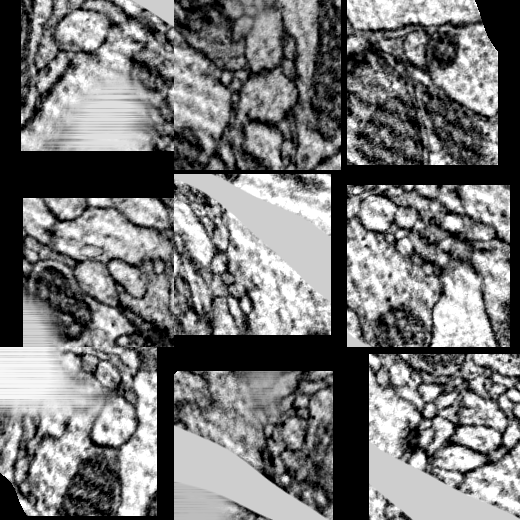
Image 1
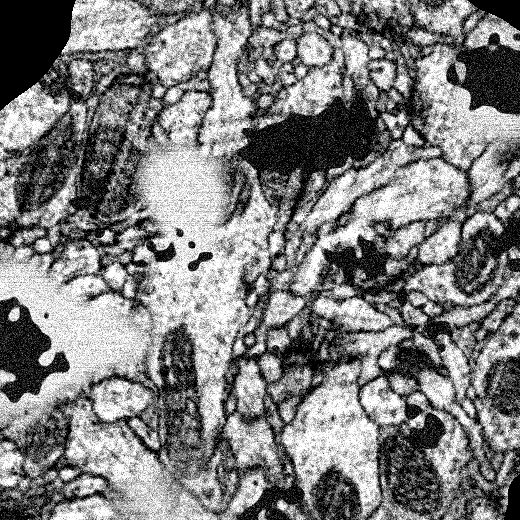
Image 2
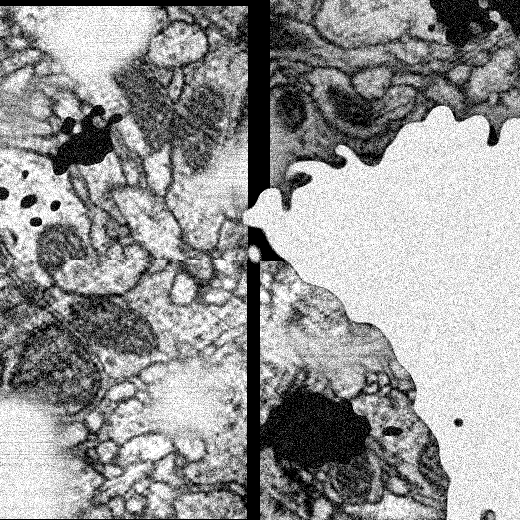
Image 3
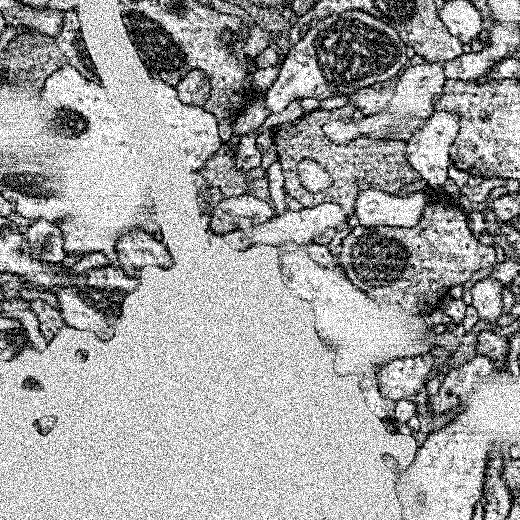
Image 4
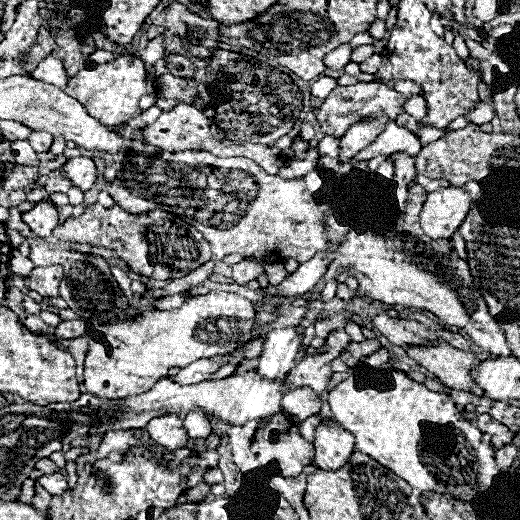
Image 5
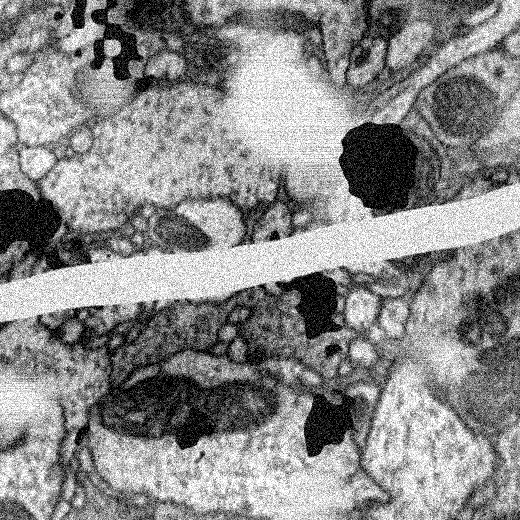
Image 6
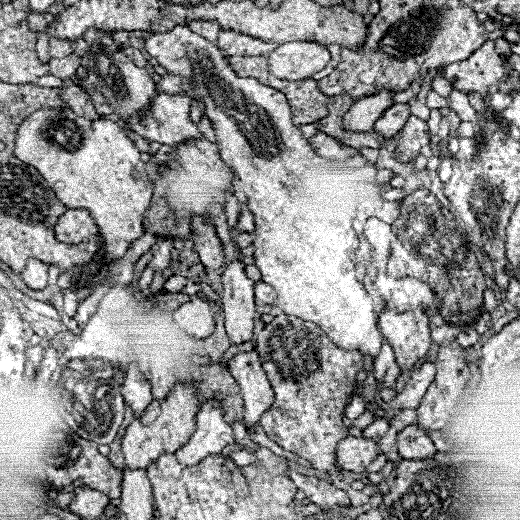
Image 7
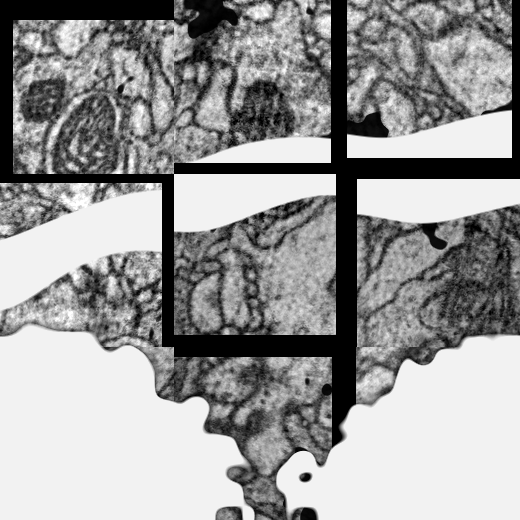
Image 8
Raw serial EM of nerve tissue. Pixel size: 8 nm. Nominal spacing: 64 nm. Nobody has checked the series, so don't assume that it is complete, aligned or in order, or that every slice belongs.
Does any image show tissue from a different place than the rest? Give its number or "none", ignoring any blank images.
6

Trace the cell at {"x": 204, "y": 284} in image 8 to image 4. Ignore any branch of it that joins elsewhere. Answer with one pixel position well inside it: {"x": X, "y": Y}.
{"x": 228, "y": 213}

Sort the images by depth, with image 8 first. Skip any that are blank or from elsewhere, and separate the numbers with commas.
8, 4, 7, 1, 2, 3, 5

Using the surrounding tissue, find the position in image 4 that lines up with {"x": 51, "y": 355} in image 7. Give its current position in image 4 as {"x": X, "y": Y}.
{"x": 307, "y": 27}

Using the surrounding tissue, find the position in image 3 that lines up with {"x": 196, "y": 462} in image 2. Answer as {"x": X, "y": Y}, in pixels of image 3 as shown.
{"x": 153, "y": 137}

